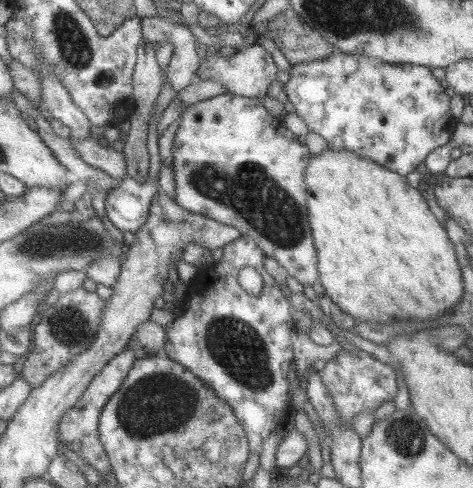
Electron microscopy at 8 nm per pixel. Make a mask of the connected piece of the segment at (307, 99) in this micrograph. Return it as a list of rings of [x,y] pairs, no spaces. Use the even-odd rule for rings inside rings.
[[[333,48],[327,58],[291,64],[289,74],[289,81],[283,84],[283,91],[287,95],[287,101],[294,106],[295,116],[300,118],[308,131],[319,134],[321,138],[324,138],[325,142],[328,143],[328,148],[334,151],[339,149],[351,151],[361,158],[367,158],[379,164],[379,166],[383,166],[387,170],[405,177],[406,174],[415,170],[417,164],[421,164],[425,160],[425,157],[431,150],[435,150],[438,146],[443,146],[452,136],[456,121],[453,119],[451,113],[449,113],[449,97],[447,97],[443,88],[439,85],[439,81],[435,80],[432,76],[431,69],[425,66],[392,65],[387,62],[381,62],[379,58],[369,58],[369,56],[362,56],[361,54],[351,56]]]

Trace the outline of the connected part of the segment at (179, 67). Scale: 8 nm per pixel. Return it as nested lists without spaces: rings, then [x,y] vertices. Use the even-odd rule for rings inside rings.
[[[177,23],[174,24],[173,28],[170,30],[168,42],[173,45],[173,51],[168,65],[163,69],[162,83],[163,78],[165,78],[167,84],[169,84],[169,88],[171,88],[173,92],[177,92],[178,90],[181,90],[181,88],[185,88],[185,86],[196,78],[196,71],[198,70],[199,64],[197,56],[197,40],[195,39],[195,36],[191,34],[189,28]]]

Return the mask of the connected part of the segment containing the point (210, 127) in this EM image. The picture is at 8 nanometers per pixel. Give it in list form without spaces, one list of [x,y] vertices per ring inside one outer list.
[[[227,92],[225,94],[211,96],[211,98],[201,100],[201,102],[195,102],[187,106],[187,108],[182,108],[179,119],[180,123],[174,134],[172,146],[170,148],[172,154],[172,163],[170,167],[175,183],[175,202],[193,214],[199,214],[221,224],[232,226],[237,229],[241,235],[253,238],[255,244],[263,251],[263,254],[267,257],[274,258],[275,261],[283,267],[286,274],[293,277],[293,279],[298,281],[302,286],[311,286],[313,283],[317,283],[317,255],[307,216],[306,186],[305,178],[303,178],[303,175],[305,175],[305,167],[310,159],[310,154],[307,146],[297,141],[296,132],[294,132],[289,125],[286,125],[284,121],[271,116],[263,107],[262,98],[237,96]]]

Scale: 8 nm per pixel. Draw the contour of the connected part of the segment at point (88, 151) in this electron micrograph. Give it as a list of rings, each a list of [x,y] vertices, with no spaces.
[[[87,137],[83,141],[71,138],[75,150],[81,154],[81,158],[93,166],[99,168],[111,176],[111,178],[122,179],[127,175],[127,166],[123,152],[117,152],[109,146],[101,146],[96,137]]]

